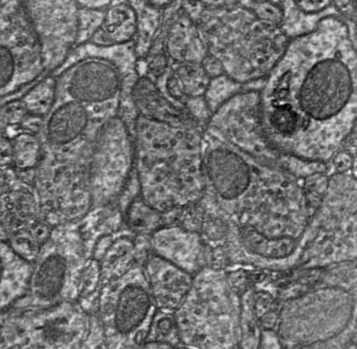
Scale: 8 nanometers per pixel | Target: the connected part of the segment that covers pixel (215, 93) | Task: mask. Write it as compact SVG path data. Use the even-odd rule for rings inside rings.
M221 74L211 78L208 87L204 93L204 98L210 112L215 113L219 107L229 98L249 91L260 92L267 83L267 77L253 79L248 82L236 82L226 74Z

